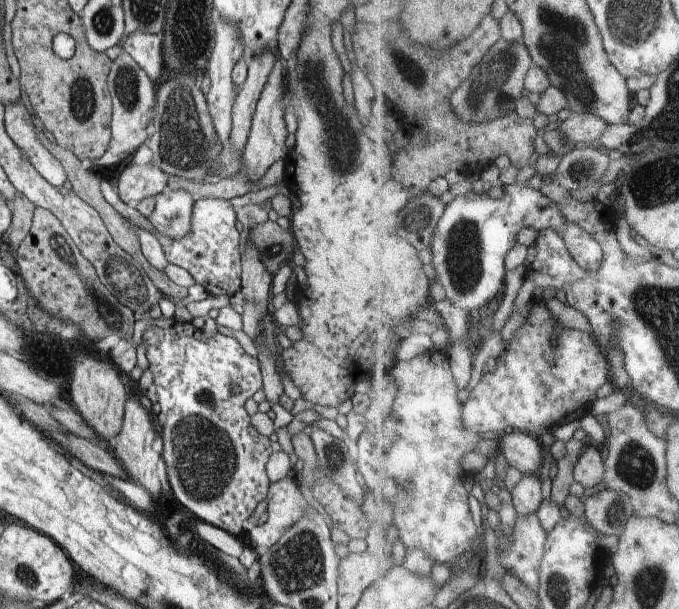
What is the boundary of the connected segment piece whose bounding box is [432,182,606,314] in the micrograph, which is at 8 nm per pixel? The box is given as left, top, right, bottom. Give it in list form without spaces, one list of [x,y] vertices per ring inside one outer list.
[[[515,182],[503,188],[504,197],[499,199],[474,191],[456,197],[440,221],[432,246],[432,264],[437,272],[435,281],[446,290],[450,304],[472,314],[483,306],[496,307],[502,292],[506,290],[508,257],[518,244],[518,234],[522,234],[526,228],[552,228],[560,232],[570,252],[590,272],[600,272],[606,262],[606,250],[602,243],[584,226],[572,222],[564,214],[561,203],[554,202],[542,190],[530,186],[529,182]]]

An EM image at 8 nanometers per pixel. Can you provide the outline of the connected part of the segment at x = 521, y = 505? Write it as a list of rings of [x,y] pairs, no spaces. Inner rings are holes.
[[[534,472],[523,473],[523,478],[513,490],[515,503],[522,516],[538,513],[546,500],[544,482]]]

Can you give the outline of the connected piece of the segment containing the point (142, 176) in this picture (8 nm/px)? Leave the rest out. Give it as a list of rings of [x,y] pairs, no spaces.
[[[150,162],[143,165],[127,163],[119,176],[116,190],[127,205],[135,205],[144,198],[156,197],[165,191],[167,180],[168,175]]]

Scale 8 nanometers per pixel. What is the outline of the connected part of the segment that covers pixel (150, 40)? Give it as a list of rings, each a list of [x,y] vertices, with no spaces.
[[[132,32],[126,36],[122,48],[132,56],[151,80],[155,81],[160,78],[162,67],[166,64],[164,42],[163,33]]]

